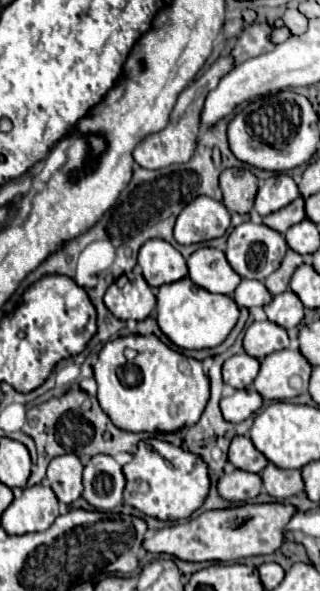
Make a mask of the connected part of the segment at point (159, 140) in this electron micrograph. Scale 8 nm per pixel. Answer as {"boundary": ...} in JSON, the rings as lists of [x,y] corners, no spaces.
{"boundary":[[[221,56],[209,70],[205,70],[197,80],[193,80],[177,98],[177,104],[169,116],[169,124],[155,134],[149,134],[147,138],[143,138],[143,142],[135,148],[133,158],[139,166],[147,168],[147,170],[157,170],[163,166],[171,166],[171,164],[179,164],[179,162],[187,162],[187,158],[191,158],[193,150],[195,150],[195,138],[199,132],[199,112],[203,108],[203,100],[207,96],[209,90],[213,90],[219,84],[219,78],[223,74],[227,74],[233,68],[233,60],[229,56]]]}

